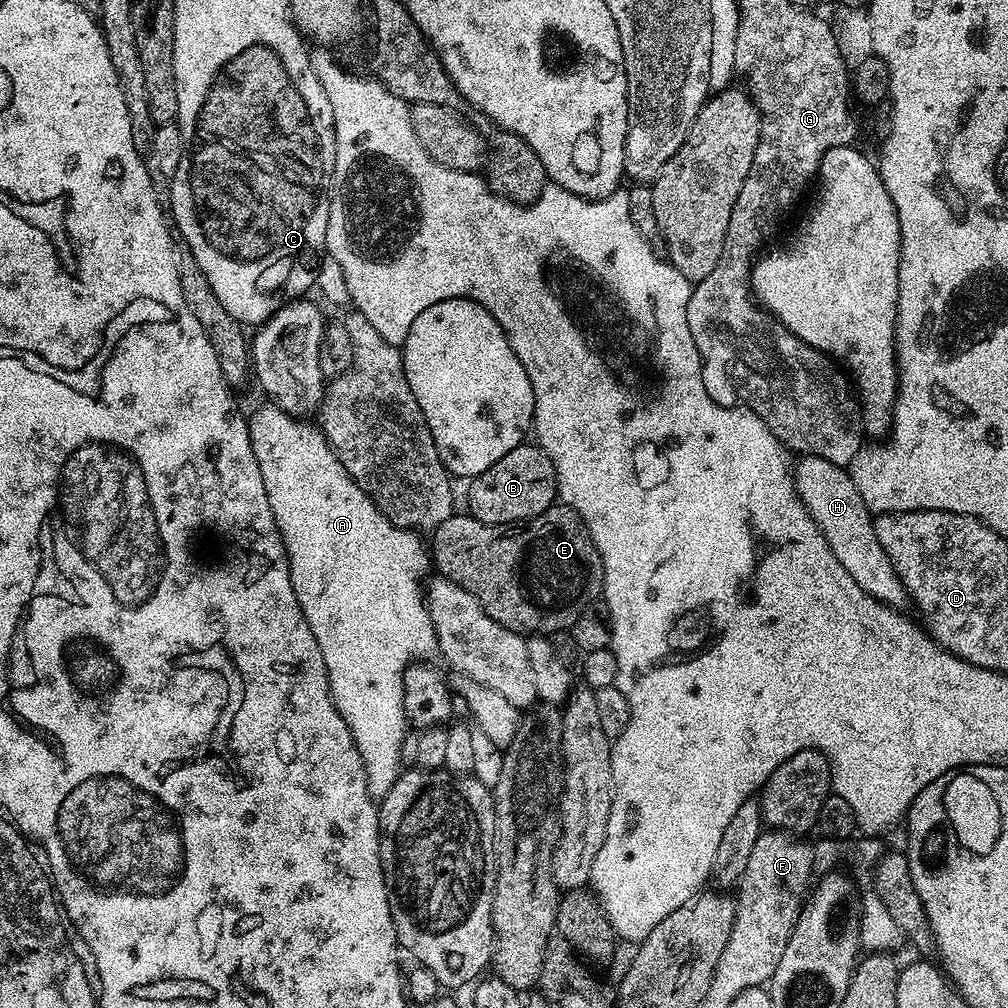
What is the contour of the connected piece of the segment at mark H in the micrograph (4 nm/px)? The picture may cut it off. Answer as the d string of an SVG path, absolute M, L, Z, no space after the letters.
M817 456L799 457L794 464L796 493L806 506L809 516L814 518L817 529L824 535L827 547L834 550L834 557L842 562L843 572L854 578L855 584L862 586L878 602L887 604L889 609L900 610L909 603L908 591L900 581L895 566L890 562L886 550L878 542L878 534L873 513L868 511L858 486L854 486L852 473L847 467L826 462Z

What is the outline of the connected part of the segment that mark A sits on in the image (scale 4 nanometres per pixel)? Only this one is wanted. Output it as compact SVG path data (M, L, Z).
M271 402L265 403L265 405L265 408L258 409L253 416L250 416L248 433L250 442L254 446L254 458L258 458L258 470L262 470L262 482L266 486L266 494L270 498L270 510L274 510L276 525L288 551L288 565L294 594L298 598L298 606L302 606L302 614L306 618L310 630L314 630L314 638L318 638L318 650L322 650L322 662L326 662L326 674L334 706L346 722L346 726L358 746L358 754L362 754L362 766L366 770L368 793L374 798L383 798L390 790L390 786L394 786L396 777L402 771L400 751L404 748L404 731L409 731L410 728L404 715L404 703L402 702L404 669L413 662L427 661L428 655L437 651L436 631L428 613L426 592L422 587L422 581L425 579L424 571L430 568L430 552L425 541L423 544L420 541L423 539L413 529L399 528L387 516L380 513L380 507L361 490L358 482L354 482L354 478L346 470L346 466L342 466L342 462L336 457L336 451L328 445L328 439L324 437L324 433L320 431L319 427L312 425L311 428L307 424L309 422L307 419L291 416Z

